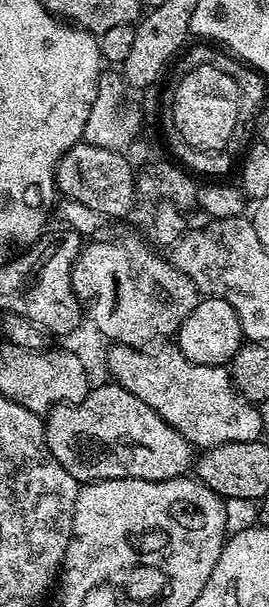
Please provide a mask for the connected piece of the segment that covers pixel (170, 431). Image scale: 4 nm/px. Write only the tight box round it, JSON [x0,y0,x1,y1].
[44,383,194,483]

